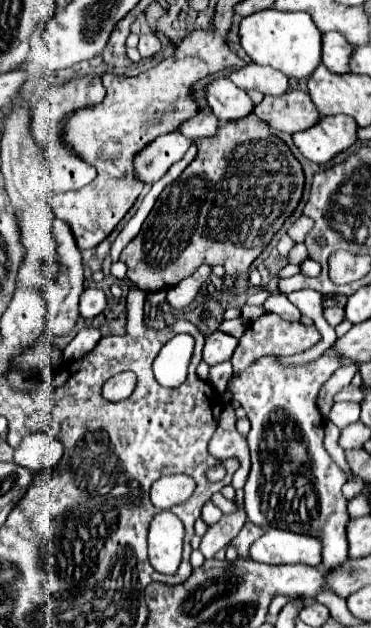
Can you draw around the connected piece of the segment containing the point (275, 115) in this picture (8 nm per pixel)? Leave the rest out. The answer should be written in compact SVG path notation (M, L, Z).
M291 89L279 97L267 95L257 107L255 115L273 131L297 133L313 127L319 121L319 111L307 93Z

